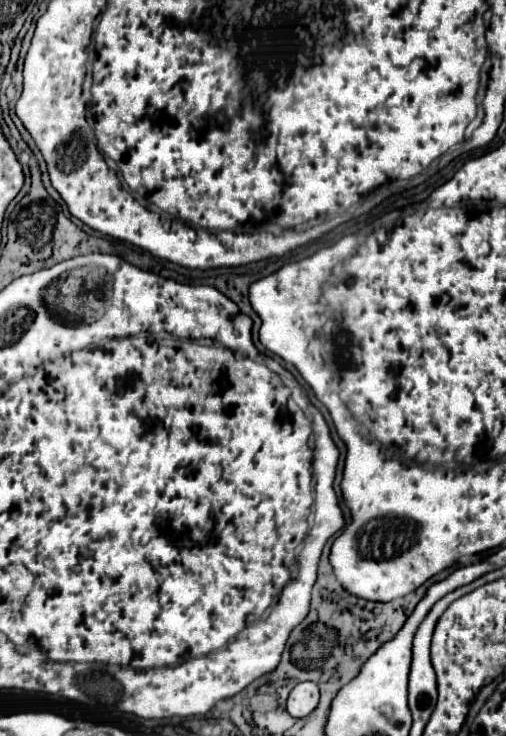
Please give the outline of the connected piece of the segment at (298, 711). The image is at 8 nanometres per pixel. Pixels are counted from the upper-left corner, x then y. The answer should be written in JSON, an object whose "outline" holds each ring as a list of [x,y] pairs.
{"outline":[[[300,682],[300,684],[290,692],[286,710],[288,710],[290,716],[304,718],[304,716],[308,716],[308,714],[318,706],[318,700],[320,700],[318,686],[316,686],[314,682]]]}

